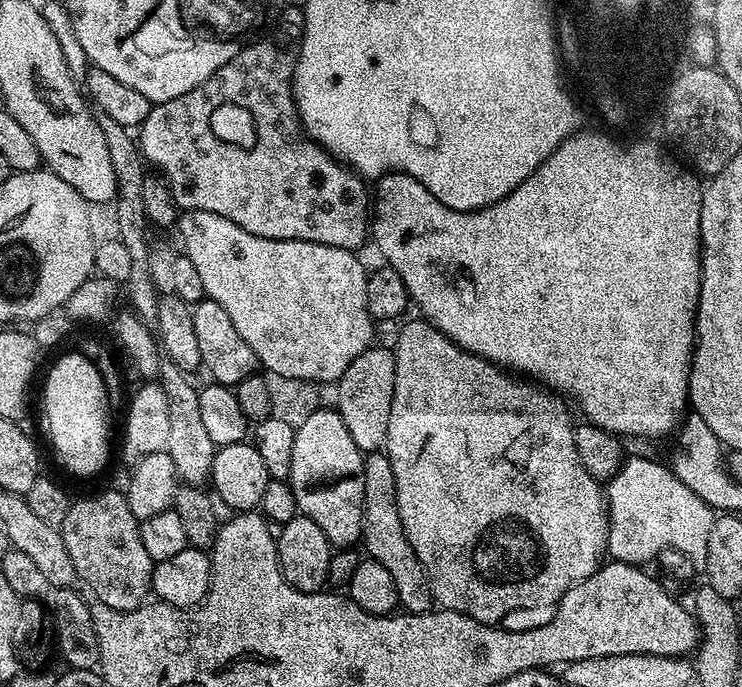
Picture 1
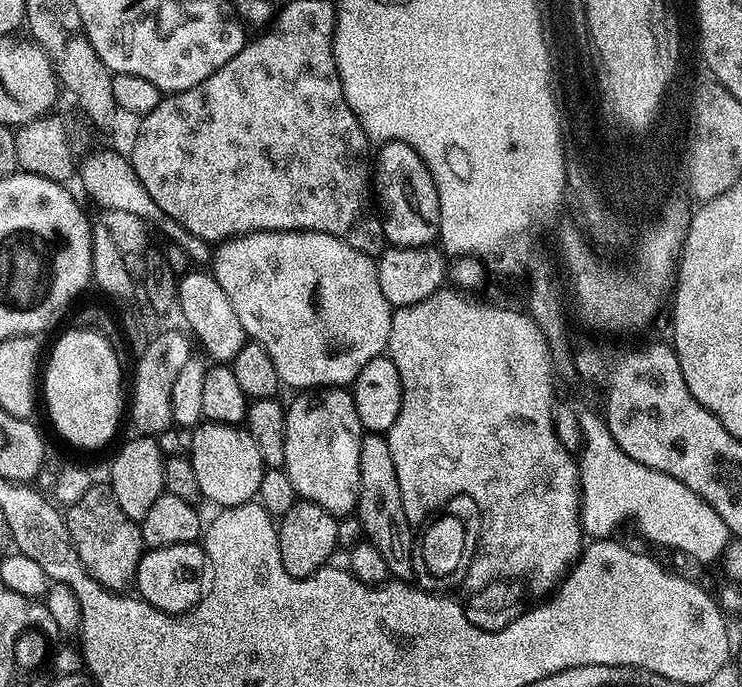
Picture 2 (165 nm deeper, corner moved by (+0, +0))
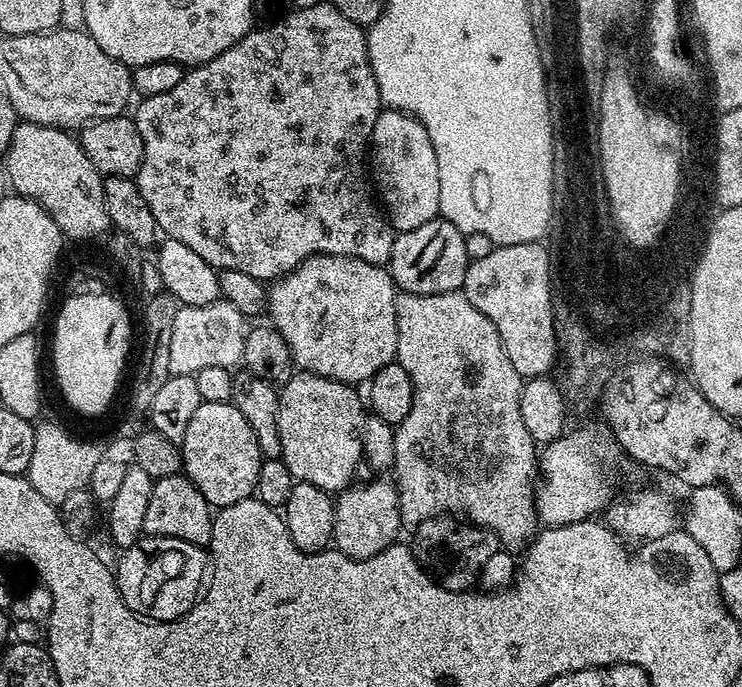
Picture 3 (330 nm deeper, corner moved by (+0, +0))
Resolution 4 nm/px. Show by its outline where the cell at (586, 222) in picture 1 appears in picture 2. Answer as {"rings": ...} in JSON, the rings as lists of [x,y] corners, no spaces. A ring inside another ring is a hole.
{"rings":[[[385,140],[374,152],[374,196],[384,222],[384,238],[398,248],[422,248],[440,235],[440,207],[434,178],[406,142]]]}

